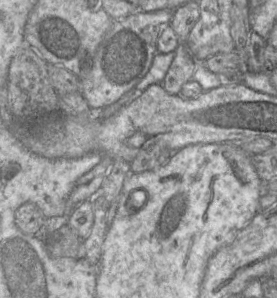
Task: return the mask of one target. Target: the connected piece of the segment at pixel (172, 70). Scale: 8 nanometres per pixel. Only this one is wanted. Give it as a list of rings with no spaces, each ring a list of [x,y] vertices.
[[[179,43],[175,49],[175,57],[162,81],[166,92],[178,95],[185,83],[193,77],[196,60],[184,43]]]

